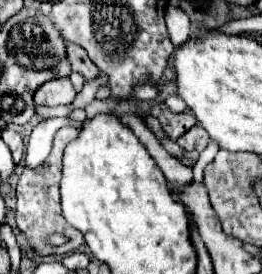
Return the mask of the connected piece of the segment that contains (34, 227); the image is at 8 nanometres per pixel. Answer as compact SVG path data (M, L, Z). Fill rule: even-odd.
M63 127L57 131L55 141L53 141L53 151L47 157L45 163L41 163L37 169L25 169L21 173L17 183L17 227L27 235L29 245L39 253L39 255L49 255L49 253L71 253L81 249L83 245L83 235L81 231L77 231L75 227L71 227L63 215L61 215L61 205L59 205L59 181L61 181L61 157L63 157L63 149L65 145L75 139L79 131L75 127ZM51 235L63 235L67 237L67 245L69 249L63 249L67 245L59 245L59 247L51 247L49 243L45 243L47 237Z

